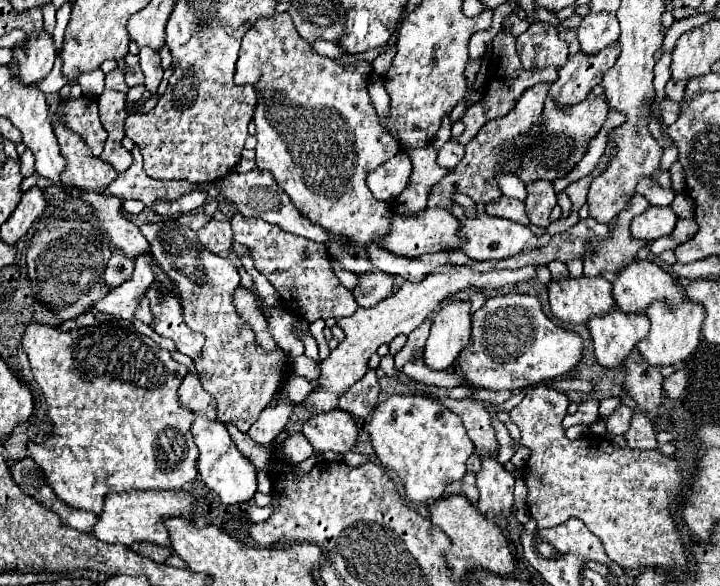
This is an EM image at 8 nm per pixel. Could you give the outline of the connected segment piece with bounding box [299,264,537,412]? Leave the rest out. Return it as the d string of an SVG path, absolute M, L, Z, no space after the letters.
M445 264L445 272L427 274L427 278L423 278L421 282L405 282L395 294L387 296L377 306L359 308L353 316L339 318L337 324L345 330L345 340L339 342L339 346L335 350L331 350L331 354L323 362L319 362L319 370L321 370L319 382L305 396L305 400L299 406L303 406L309 412L333 410L335 402L339 400L339 394L343 394L343 390L349 390L349 386L353 386L357 380L363 378L363 374L367 372L369 356L375 354L381 344L389 344L397 334L401 334L401 332L411 334L427 316L431 316L439 308L439 304L445 298L449 298L461 290L467 290L467 288L499 290L503 286L515 286L519 282L529 282L535 276L537 276L535 266L525 266L525 268L517 268L517 270L493 268L489 272L479 272L473 266L465 266L465 264Z

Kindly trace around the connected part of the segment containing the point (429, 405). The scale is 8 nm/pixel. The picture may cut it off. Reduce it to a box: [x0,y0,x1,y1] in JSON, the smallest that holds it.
[369,396,473,502]

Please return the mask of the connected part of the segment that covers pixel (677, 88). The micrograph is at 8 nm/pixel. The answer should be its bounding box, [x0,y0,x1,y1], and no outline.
[665,80,685,102]

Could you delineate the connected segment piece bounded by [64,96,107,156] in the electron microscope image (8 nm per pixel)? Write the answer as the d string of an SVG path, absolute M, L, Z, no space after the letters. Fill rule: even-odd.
M79 98L73 102L65 102L65 123L76 132L87 144L93 156L101 156L107 132L101 126L98 105L93 98Z

